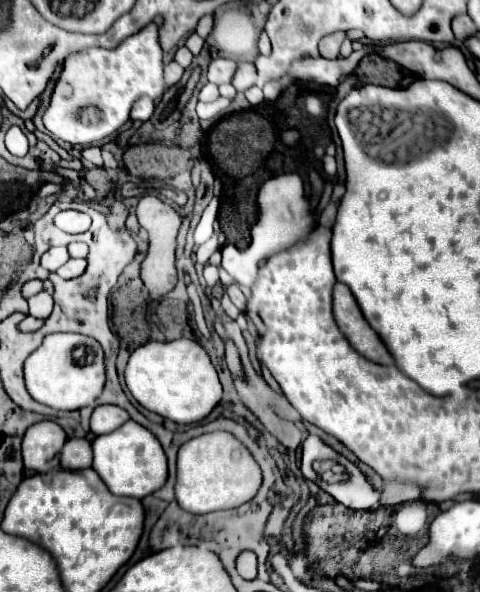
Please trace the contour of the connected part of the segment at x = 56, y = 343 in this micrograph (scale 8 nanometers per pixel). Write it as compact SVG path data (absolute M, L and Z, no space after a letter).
M75 332L47 334L43 344L25 360L25 384L29 394L55 410L79 410L89 406L103 392L105 356L99 342Z

